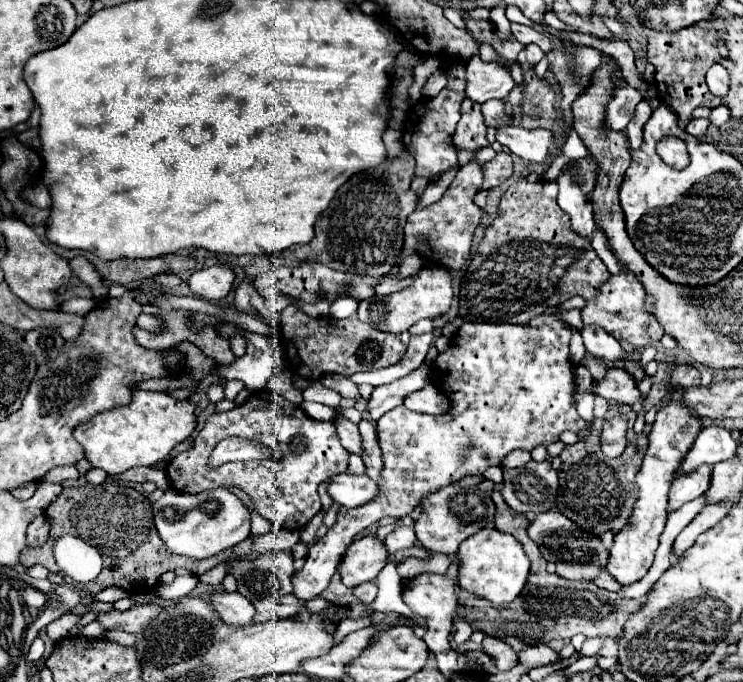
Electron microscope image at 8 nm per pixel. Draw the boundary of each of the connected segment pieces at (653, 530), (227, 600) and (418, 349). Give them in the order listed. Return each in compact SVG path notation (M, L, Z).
M676 364L670 374L670 388L668 388L670 398L664 406L660 406L660 410L656 414L656 420L648 434L648 450L644 454L642 468L636 474L638 498L634 504L634 510L630 514L628 524L614 536L614 544L610 550L612 562L608 562L608 572L620 584L634 584L652 566L654 552L658 548L658 538L666 526L666 516L668 516L666 506L668 506L670 482L678 474L680 460L688 454L696 436L704 428L702 418L698 414L694 414L694 410L690 406L684 404L684 392L692 386L700 386L700 372L694 366Z
M214 592L212 594L212 604L216 606L218 614L222 616L222 620L226 624L232 626L252 626L254 624L254 616L256 616L256 608L254 604L244 598L240 592L232 592L232 594L224 594L224 592Z
M422 334L422 336L416 336L416 338L410 338L410 344L408 344L408 350L406 354L402 356L402 360L390 368L384 368L384 370L374 370L374 372L358 372L358 374L352 374L350 380L354 384L372 384L372 386L380 386L380 384L386 384L386 382L394 382L394 380L414 372L420 364L424 364L424 358L428 354L428 348L434 344L434 334Z

